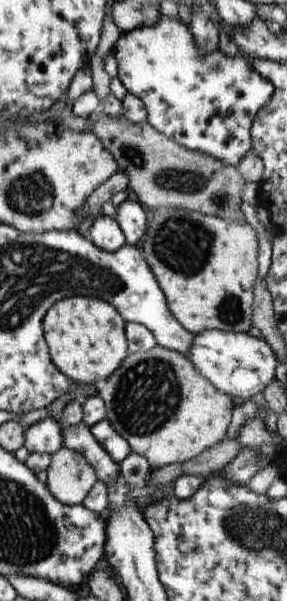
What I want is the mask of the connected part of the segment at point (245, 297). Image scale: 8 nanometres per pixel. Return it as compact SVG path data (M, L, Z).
M177 207L156 209L141 249L174 319L186 331L250 330L258 273L258 234L246 220L227 220Z

